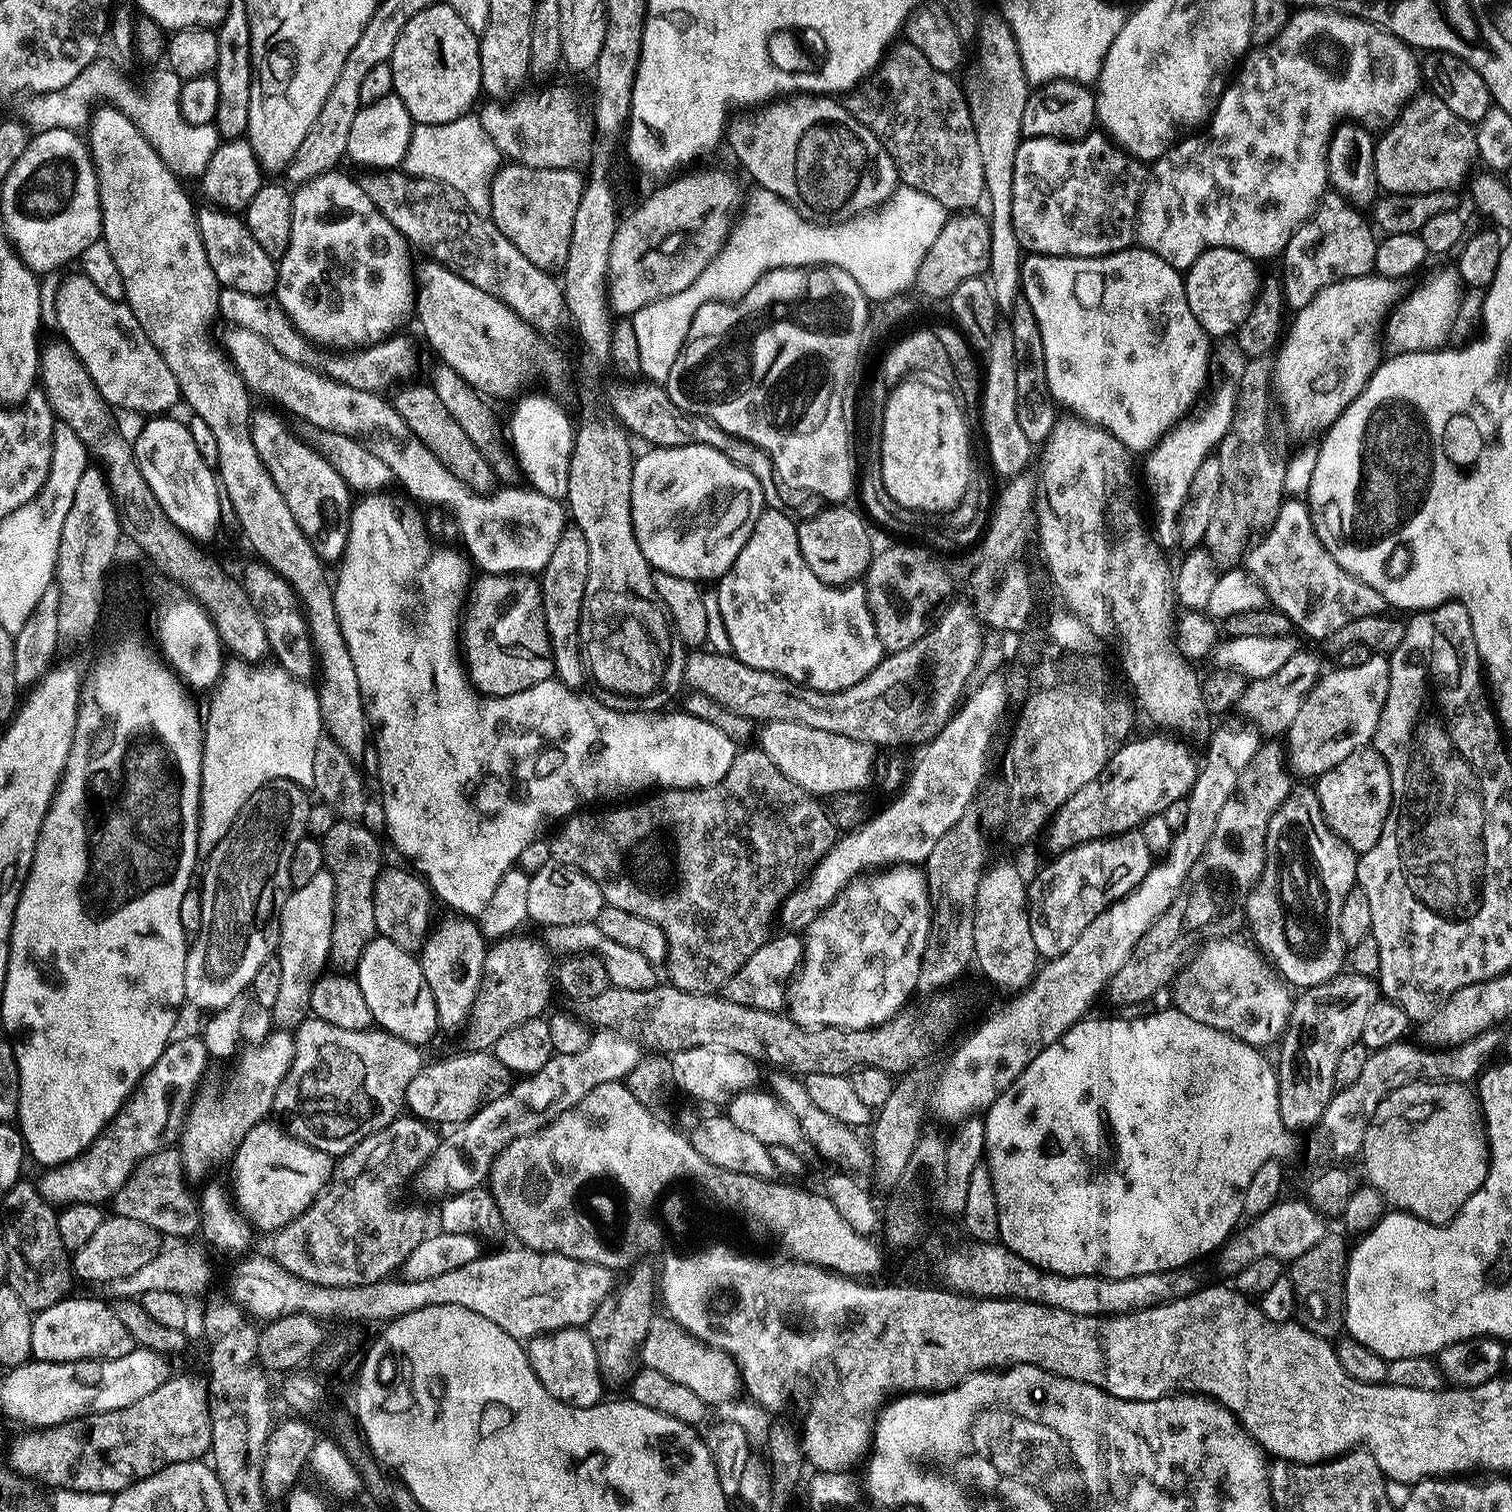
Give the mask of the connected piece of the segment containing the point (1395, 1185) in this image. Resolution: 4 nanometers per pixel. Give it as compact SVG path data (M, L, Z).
M1418 1080L1416 1083L1402 1086L1394 1090L1375 1110L1370 1114L1369 1124L1366 1126L1365 1140L1362 1149L1364 1156L1364 1172L1368 1175L1367 1183L1377 1188L1384 1196L1385 1205L1401 1212L1408 1212L1411 1216L1422 1218L1431 1224L1449 1224L1461 1210L1468 1206L1468 1199L1484 1187L1488 1177L1488 1162L1490 1153L1488 1151L1488 1133L1484 1122L1484 1113L1480 1110L1480 1102L1475 1091L1470 1090L1467 1083L1456 1083L1455 1081L1433 1082L1431 1080Z

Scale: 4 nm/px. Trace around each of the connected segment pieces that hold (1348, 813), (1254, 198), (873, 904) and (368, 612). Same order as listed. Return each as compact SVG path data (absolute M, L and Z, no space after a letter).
M1365 746L1342 758L1342 762L1319 776L1314 789L1328 830L1337 840L1349 844L1357 854L1378 842L1392 805L1392 783L1390 770L1375 747Z
M1300 8L1293 11L1284 29L1274 39L1268 44L1253 47L1245 55L1242 67L1235 73L1234 79L1224 89L1224 93L1220 95L1216 110L1212 113L1212 119L1207 125L1207 128L1209 127L1208 141L1196 148L1195 142L1188 140L1192 138L1181 139L1179 143L1169 148L1161 159L1151 165L1152 181L1148 185L1146 183L1143 185L1138 205L1136 235L1139 243L1149 252L1158 254L1171 268L1177 270L1188 269L1207 248L1233 248L1257 262L1263 262L1267 256L1279 257L1297 228L1312 217L1320 197L1329 187L1328 143L1332 141L1332 134L1338 122L1345 118L1364 122L1367 116L1377 116L1380 120L1391 121L1399 116L1400 109L1405 107L1422 88L1422 64L1418 56L1416 60L1415 55L1417 56L1417 53L1403 40L1385 32L1377 24L1358 19L1357 16L1345 16L1339 10L1323 8Z
M889 867L884 870L884 880L872 878L871 884L864 884L864 892L852 892L852 888L848 888L848 896L840 899L840 904L844 904L844 908L832 908L824 920L808 923L812 930L802 936L804 965L796 985L793 988L791 985L786 1008L793 1022L804 1028L864 1029L886 1023L908 1004L916 984L921 983L920 963L930 927L930 897L925 873L919 867Z
M342 552L342 562L344 562L344 576L335 577L334 580L334 606L338 614L338 622L340 623L340 633L346 642L346 646L352 655L354 662L354 674L358 674L358 684L360 686L360 693L364 699L365 713L373 725L380 724L380 729L375 729L374 732L374 748L376 744L376 760L380 763L380 788L384 791L384 820L388 823L388 828L392 831L392 844L396 848L400 848L400 852L404 856L409 856L410 859L416 860L415 871L422 874L424 880L430 882L431 891L437 897L440 896L448 904L482 904L482 906L489 903L489 897L494 894L497 881L503 878L504 873L514 868L512 856L520 855L526 848L532 844L532 839L547 826L548 820L563 821L565 818L572 815L581 806L588 806L591 800L608 800L611 796L628 796L631 792L640 792L643 788L655 789L659 786L664 790L675 790L678 788L705 788L706 786L714 786L727 772L734 762L738 746L730 738L726 738L726 734L722 734L722 730L718 730L718 726L710 726L710 722L702 722L698 718L689 716L683 710L672 712L669 716L665 714L653 714L651 711L635 711L626 712L618 709L611 709L606 706L600 699L591 696L579 696L581 693L575 688L567 688L566 685L560 683L559 680L553 678L542 682L538 686L534 686L525 692L519 692L513 696L486 696L481 697L480 693L476 691L470 684L436 684L436 676L428 676L428 644L420 644L420 636L404 636L404 628L396 628L396 612L388 612L388 588L396 588L396 580L372 580L372 560L368 560L368 552Z

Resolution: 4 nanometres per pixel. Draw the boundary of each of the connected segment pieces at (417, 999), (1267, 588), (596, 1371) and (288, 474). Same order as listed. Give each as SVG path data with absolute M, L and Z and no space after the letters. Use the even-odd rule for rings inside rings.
M377 935L369 941L367 949L360 953L358 966L360 966L358 979L360 981L360 989L362 990L362 998L366 998L366 1006L370 1006L370 1014L373 1021L383 1031L417 1046L424 1046L424 1043L432 1035L437 1034L438 1025L434 994L431 993L423 970L418 966L417 957L411 951L407 951L402 946L396 944L395 939L388 939L385 936Z
M1284 502L1278 518L1259 540L1260 545L1249 547L1246 553L1247 571L1263 588L1271 607L1277 612L1286 612L1297 629L1336 632L1348 623L1349 627L1366 614L1365 609L1355 608L1356 600L1360 604L1369 604L1372 610L1385 607L1384 596L1378 594L1378 590L1366 586L1334 562L1312 525L1312 513L1307 503Z
M583 1327L560 1328L535 1336L526 1344L528 1361L542 1386L554 1398L575 1408L589 1408L601 1403L600 1380L602 1373L596 1361L596 1351Z
M253 411L250 423L254 450L258 450L258 458L262 458L270 478L274 478L274 486L278 486L286 498L286 506L290 506L294 522L298 522L298 526L310 538L316 538L324 528L324 512L332 508L332 496L349 495L348 485L326 458L304 444L299 435L295 431L291 432L274 413Z

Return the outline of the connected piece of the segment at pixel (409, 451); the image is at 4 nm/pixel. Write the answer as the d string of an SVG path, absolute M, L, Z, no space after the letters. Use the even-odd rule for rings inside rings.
M231 326L225 327L225 329L224 344L222 340L223 351L236 373L244 380L244 385L248 387L249 393L256 395L257 392L268 402L276 396L271 403L278 406L280 401L284 400L279 407L285 413L293 412L298 418L297 421L312 423L322 430L336 431L338 434L348 435L350 439L358 441L370 454L381 459L394 472L399 483L402 482L408 487L409 494L414 498L413 501L425 500L428 504L436 504L440 500L441 503L442 492L439 492L439 488L443 489L445 486L457 483L454 474L450 474L450 470L446 470L446 466L442 466L442 462L438 462L438 458L434 458L434 454L430 454L430 450L416 437L414 430L410 430L410 426L406 426L406 422L396 412L395 403L388 401L387 404L382 398L383 395L366 390L356 390L353 386L332 380L320 371L312 371L310 368L303 368L298 362L290 362L290 358L282 358L282 354L278 354L278 350L274 350L274 346L270 346L270 342L266 342L259 334L254 334L250 330Z

